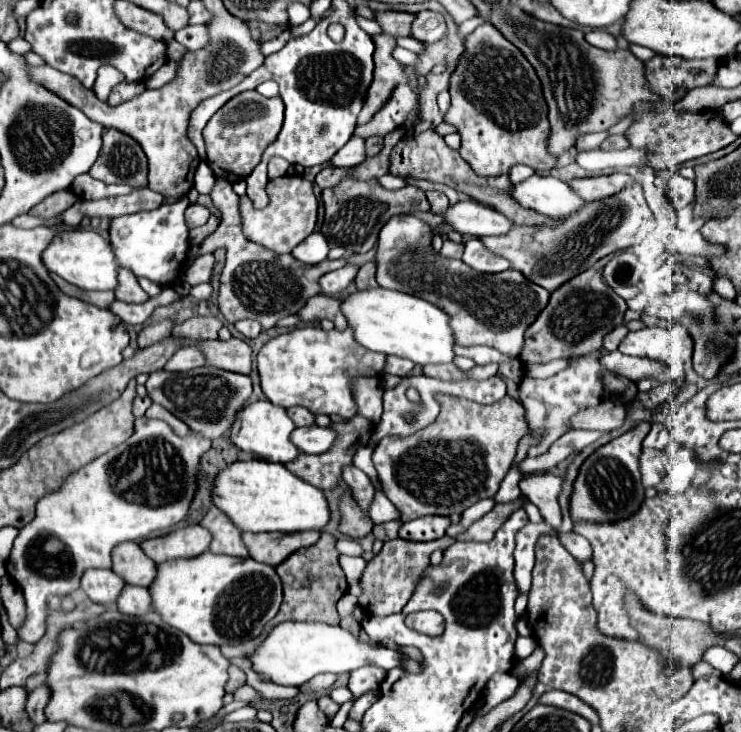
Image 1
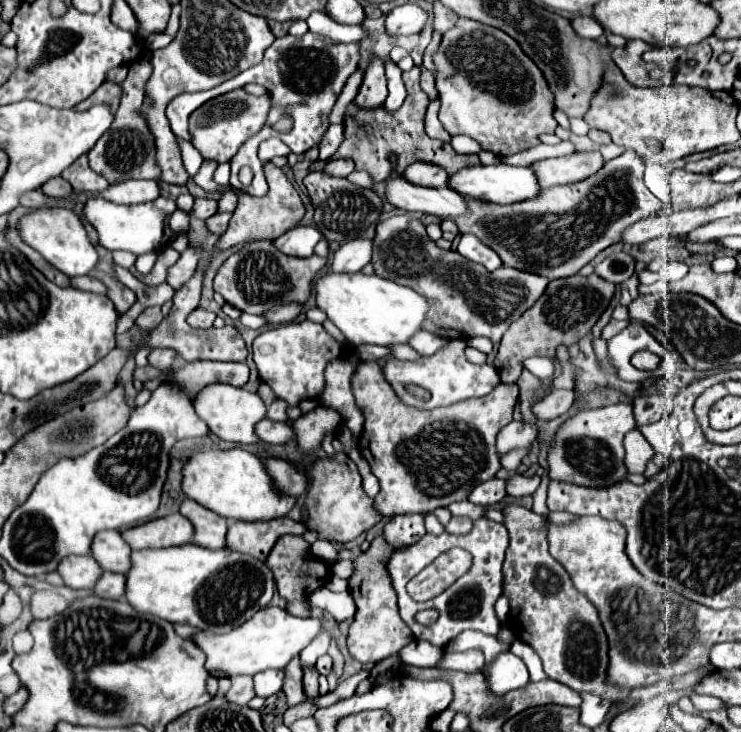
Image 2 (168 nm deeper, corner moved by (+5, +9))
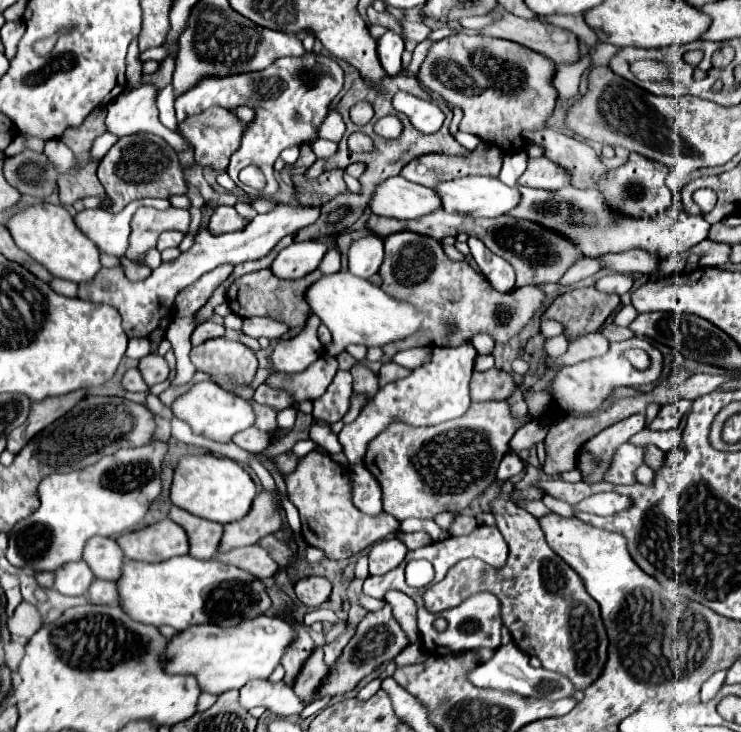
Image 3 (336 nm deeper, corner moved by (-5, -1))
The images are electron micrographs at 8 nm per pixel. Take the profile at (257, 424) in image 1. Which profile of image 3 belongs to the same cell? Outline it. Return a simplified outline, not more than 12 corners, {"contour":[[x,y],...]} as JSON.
{"contour":[[212,382],[172,402],[194,434],[230,442],[254,424],[250,402]]}

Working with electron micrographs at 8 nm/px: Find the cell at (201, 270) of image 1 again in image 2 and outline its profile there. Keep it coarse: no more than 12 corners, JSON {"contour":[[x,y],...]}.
{"contour":[[230,212],[216,214],[206,220],[212,234],[226,232]]}

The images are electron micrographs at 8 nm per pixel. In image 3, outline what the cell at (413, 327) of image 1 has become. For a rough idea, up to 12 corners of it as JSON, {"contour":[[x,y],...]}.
{"contour":[[350,272],[318,278],[306,302],[348,344],[384,346],[414,334],[414,306]]}

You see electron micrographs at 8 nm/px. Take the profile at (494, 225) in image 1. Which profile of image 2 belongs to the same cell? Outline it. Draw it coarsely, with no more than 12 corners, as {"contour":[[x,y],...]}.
{"contour":[[388,182],[386,198],[400,210],[458,218],[468,210],[452,188]]}

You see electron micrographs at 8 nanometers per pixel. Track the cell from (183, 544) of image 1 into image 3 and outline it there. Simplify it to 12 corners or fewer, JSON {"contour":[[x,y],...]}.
{"contour":[[170,518],[116,538],[124,556],[162,562],[188,554]]}

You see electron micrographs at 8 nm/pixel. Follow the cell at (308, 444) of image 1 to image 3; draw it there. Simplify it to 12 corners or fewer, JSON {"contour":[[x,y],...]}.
{"contour":[[258,428],[234,434],[232,442],[248,452],[260,454],[270,436]]}

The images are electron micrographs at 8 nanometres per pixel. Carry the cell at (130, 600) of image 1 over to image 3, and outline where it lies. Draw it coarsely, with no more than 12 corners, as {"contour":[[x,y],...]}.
{"contour":[[94,580],[86,598],[92,604],[118,604],[116,584]]}

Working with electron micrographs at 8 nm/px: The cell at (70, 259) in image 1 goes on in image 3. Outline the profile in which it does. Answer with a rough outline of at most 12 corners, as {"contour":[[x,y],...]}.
{"contour":[[64,206],[22,208],[6,228],[46,270],[88,282],[98,248]]}

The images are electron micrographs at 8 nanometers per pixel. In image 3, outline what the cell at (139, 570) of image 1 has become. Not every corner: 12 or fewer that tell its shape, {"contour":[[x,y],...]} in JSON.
{"contour":[[94,536],[82,560],[100,580],[118,580],[124,554],[116,540]]}

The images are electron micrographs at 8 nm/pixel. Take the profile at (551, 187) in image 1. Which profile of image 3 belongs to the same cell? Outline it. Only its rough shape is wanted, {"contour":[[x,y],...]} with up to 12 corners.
{"contour":[[498,178],[440,182],[444,212],[498,218],[518,190]]}

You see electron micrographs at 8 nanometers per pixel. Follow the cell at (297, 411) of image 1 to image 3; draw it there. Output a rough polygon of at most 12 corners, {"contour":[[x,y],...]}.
{"contour":[[252,402],[258,430],[276,428],[276,410]]}

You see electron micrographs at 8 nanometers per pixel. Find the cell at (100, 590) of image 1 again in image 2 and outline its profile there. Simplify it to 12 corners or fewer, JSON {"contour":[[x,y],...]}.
{"contour":[[68,556],[58,572],[66,586],[94,590],[104,570],[92,556]]}

